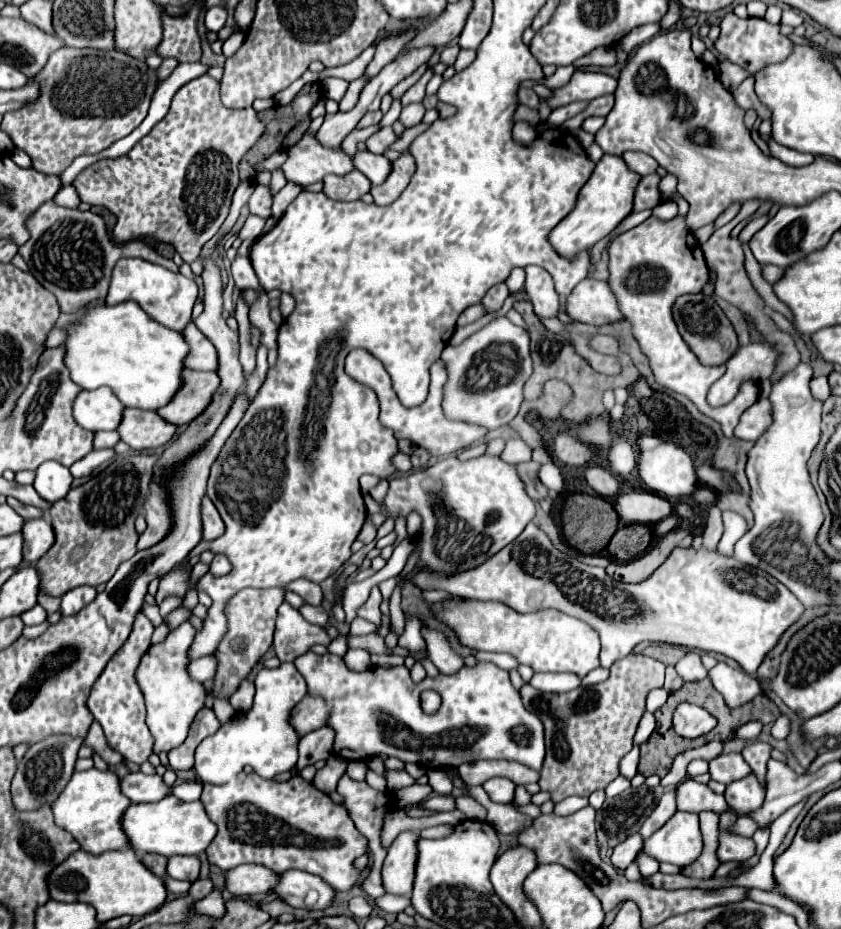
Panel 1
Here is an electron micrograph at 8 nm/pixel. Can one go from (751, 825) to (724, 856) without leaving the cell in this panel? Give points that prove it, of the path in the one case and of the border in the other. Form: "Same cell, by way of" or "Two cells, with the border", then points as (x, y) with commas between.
Two cells, with the border (738, 815), (738, 820), (737, 822), (735, 822), (733, 830), (738, 835), (753, 837)

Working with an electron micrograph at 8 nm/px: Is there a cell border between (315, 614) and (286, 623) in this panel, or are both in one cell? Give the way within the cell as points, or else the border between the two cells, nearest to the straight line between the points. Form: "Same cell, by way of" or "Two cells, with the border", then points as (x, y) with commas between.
Two cells, with the border (298, 611), (298, 613), (301, 613), (303, 615), (303, 618), (305, 618), (305, 620), (308, 620), (311, 624), (316, 624), (326, 629)

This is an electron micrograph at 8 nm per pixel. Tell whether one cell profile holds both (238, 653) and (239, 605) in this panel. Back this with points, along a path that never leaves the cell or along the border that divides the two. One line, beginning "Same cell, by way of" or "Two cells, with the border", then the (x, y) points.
Same cell, by way of (246, 629)

